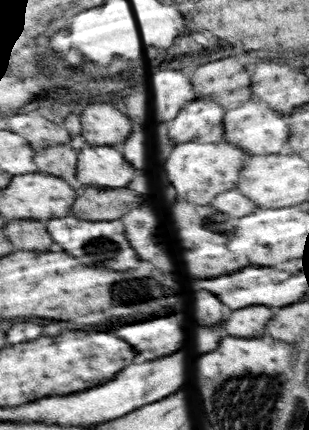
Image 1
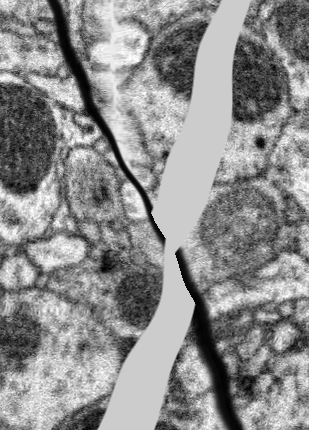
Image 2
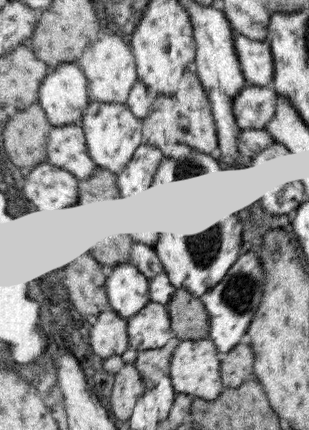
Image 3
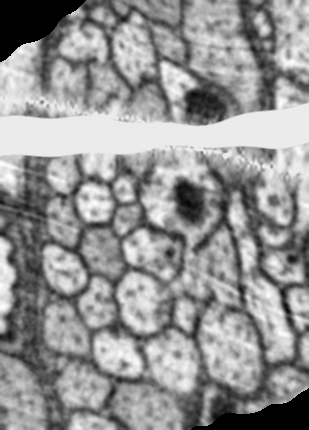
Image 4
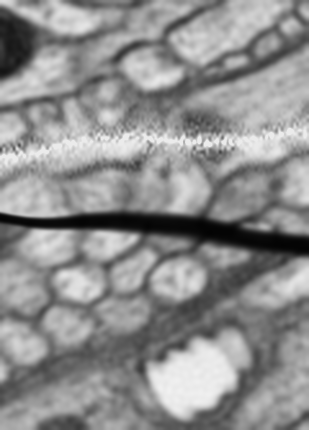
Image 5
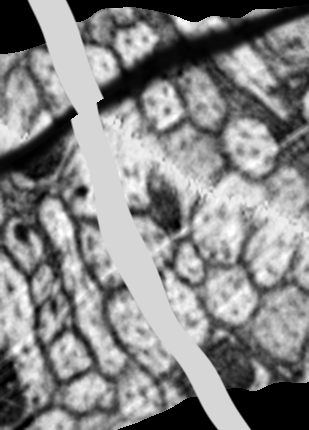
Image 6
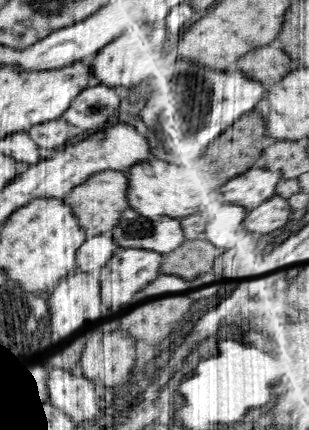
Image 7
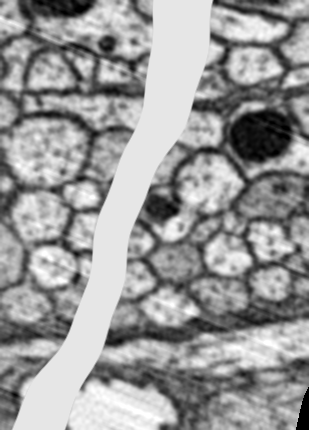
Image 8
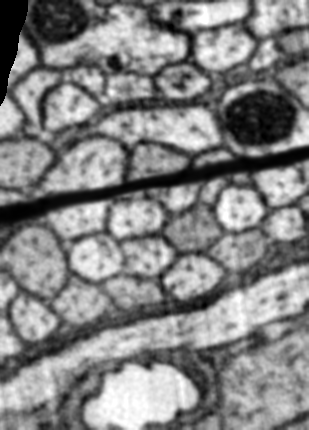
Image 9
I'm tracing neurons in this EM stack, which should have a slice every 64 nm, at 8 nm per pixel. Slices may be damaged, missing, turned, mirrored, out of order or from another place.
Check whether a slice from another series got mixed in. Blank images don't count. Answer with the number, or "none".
2

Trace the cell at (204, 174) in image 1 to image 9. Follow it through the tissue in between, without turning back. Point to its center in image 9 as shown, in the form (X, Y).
(133, 219)

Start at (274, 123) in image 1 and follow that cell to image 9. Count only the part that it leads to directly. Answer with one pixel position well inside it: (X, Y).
(98, 258)

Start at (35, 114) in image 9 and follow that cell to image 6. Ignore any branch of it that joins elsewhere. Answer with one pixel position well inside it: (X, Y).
(86, 391)

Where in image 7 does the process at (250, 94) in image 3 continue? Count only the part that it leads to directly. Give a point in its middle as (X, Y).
(21, 147)

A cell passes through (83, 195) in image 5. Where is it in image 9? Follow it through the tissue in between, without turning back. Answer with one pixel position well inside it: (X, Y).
(154, 169)

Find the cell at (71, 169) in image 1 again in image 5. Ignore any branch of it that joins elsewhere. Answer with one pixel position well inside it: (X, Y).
(293, 225)

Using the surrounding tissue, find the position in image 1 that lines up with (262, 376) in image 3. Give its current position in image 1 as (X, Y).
(9, 260)

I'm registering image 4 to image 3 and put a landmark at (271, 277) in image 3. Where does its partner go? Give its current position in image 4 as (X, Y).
(234, 105)

